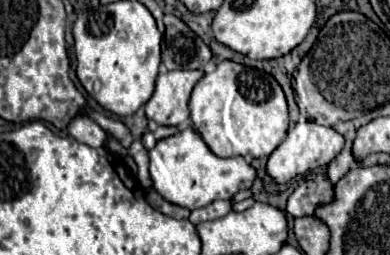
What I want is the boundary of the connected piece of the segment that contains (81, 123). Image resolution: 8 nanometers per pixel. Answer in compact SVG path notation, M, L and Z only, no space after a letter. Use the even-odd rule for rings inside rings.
M78 115L68 127L68 135L90 147L104 147L108 139L108 133L88 115Z

